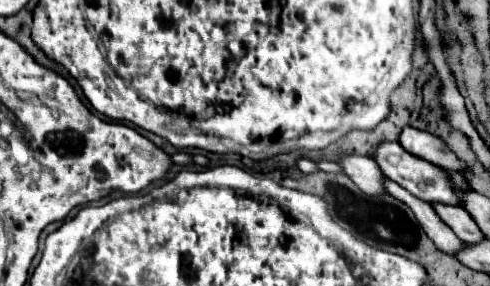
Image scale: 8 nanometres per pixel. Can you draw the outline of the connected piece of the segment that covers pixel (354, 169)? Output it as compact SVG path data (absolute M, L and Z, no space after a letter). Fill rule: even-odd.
M345 156L341 160L345 174L369 196L383 196L387 194L385 180L387 176L381 172L379 164L369 156Z

